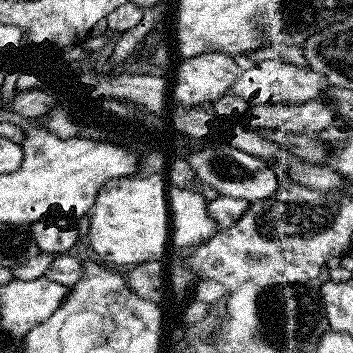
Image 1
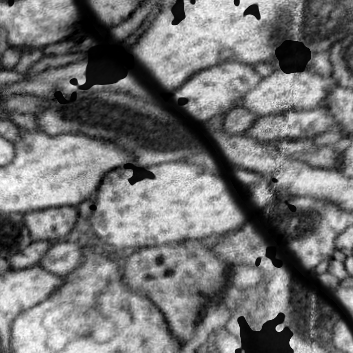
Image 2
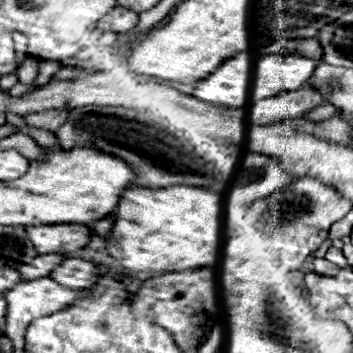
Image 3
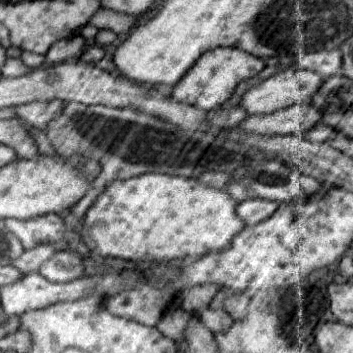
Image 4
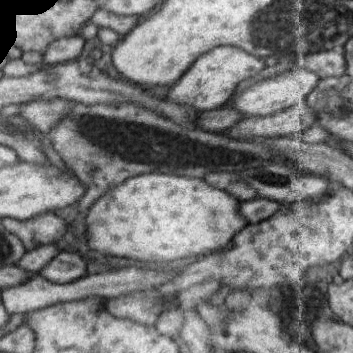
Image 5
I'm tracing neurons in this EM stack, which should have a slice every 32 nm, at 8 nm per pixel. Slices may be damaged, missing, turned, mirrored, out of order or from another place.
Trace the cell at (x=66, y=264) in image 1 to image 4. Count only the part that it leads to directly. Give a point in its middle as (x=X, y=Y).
(x=63, y=267)

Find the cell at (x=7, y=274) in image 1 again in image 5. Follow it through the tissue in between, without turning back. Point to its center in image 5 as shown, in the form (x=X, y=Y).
(x=7, y=277)

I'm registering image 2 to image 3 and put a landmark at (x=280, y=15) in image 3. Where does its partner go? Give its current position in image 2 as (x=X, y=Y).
(x=299, y=28)

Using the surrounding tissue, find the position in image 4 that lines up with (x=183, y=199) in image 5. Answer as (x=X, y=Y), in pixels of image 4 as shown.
(x=183, y=199)

